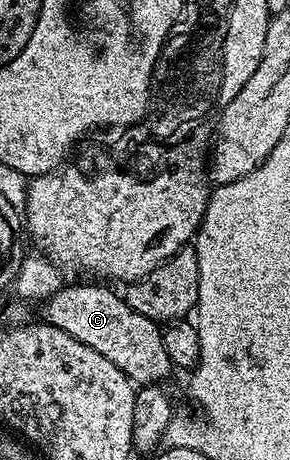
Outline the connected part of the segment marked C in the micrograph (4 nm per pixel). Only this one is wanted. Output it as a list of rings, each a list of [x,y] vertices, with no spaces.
[[[65,284],[45,298],[41,306],[45,324],[60,327],[60,331],[68,331],[72,339],[84,343],[84,347],[100,351],[104,359],[116,363],[116,367],[139,386],[165,382],[165,377],[172,373],[172,366],[168,351],[164,351],[159,322],[140,315],[140,311],[132,311],[125,296],[121,292],[113,293],[109,284],[90,284],[94,285]]]

